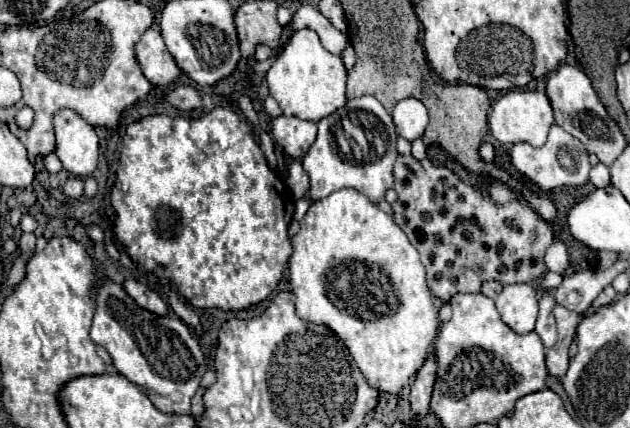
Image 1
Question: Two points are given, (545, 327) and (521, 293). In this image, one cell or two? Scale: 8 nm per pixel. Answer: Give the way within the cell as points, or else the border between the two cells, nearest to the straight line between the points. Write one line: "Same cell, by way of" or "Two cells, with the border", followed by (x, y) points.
Two cells, with the border (534, 331), (538, 316), (538, 307), (541, 293)

